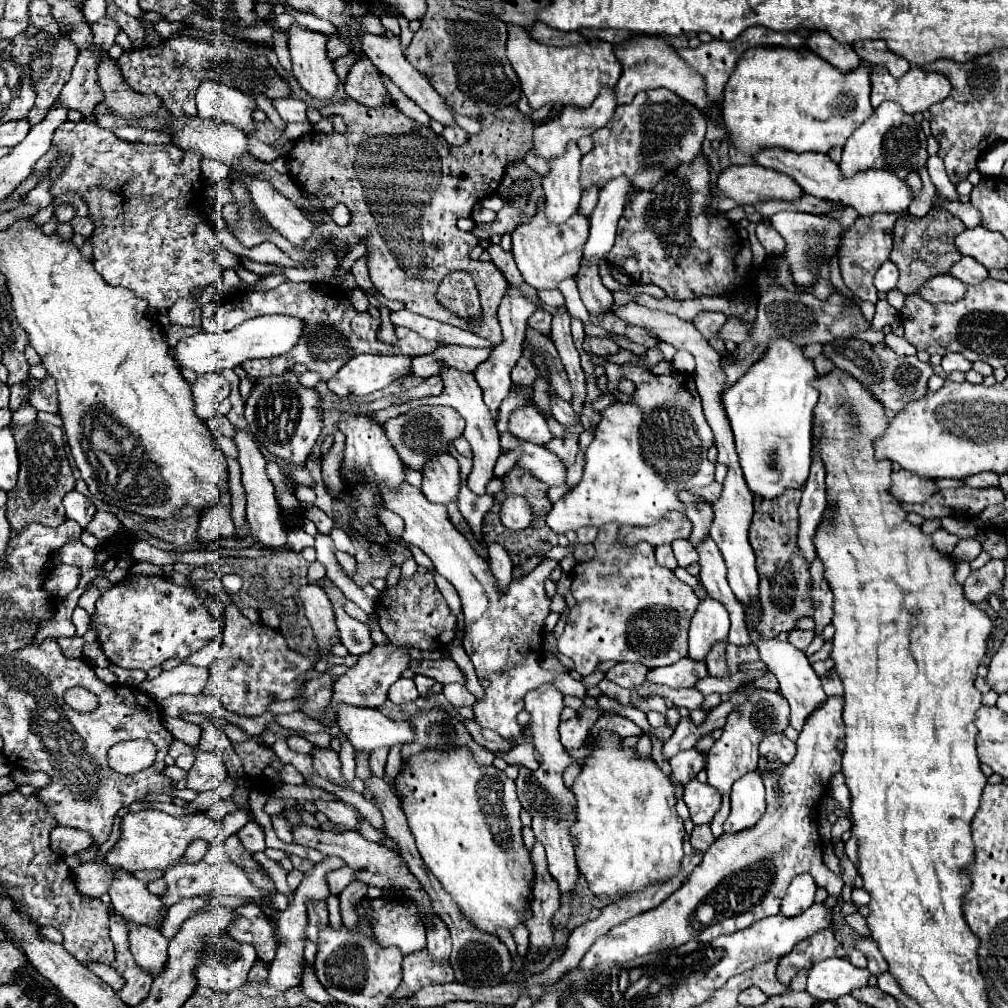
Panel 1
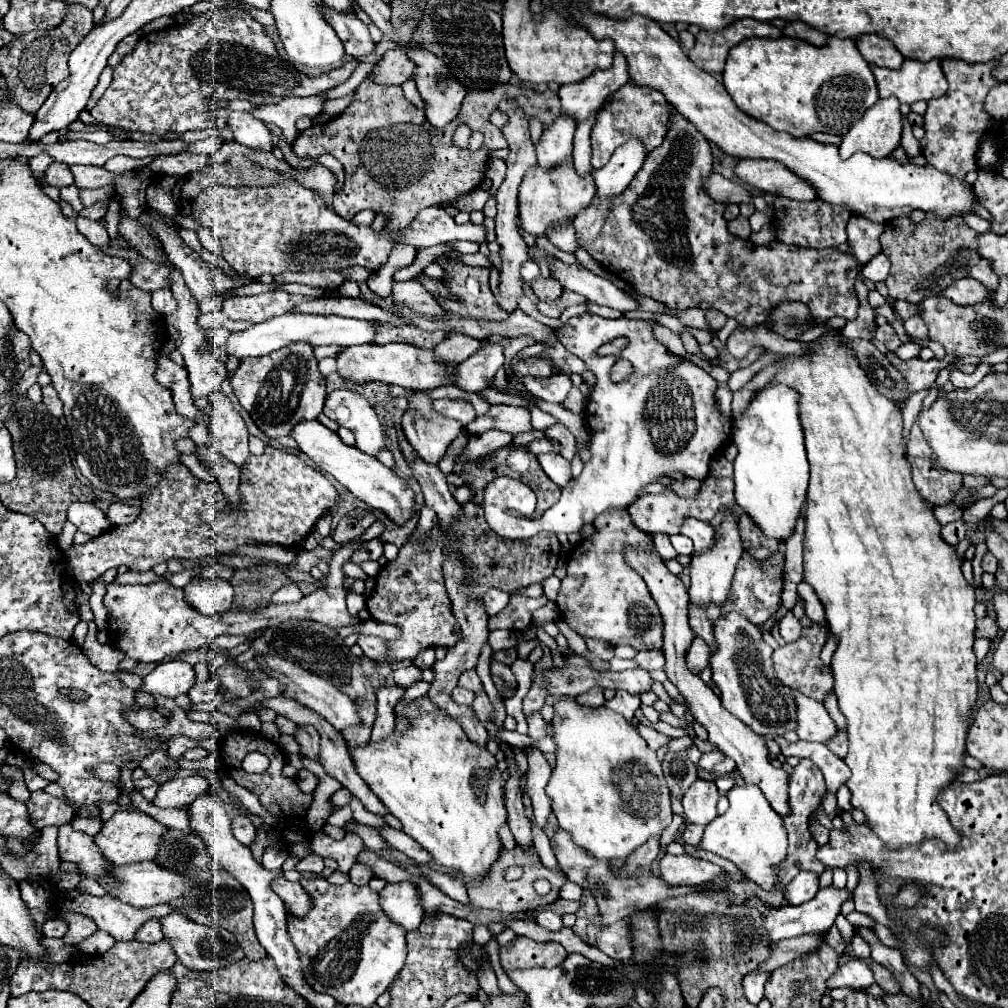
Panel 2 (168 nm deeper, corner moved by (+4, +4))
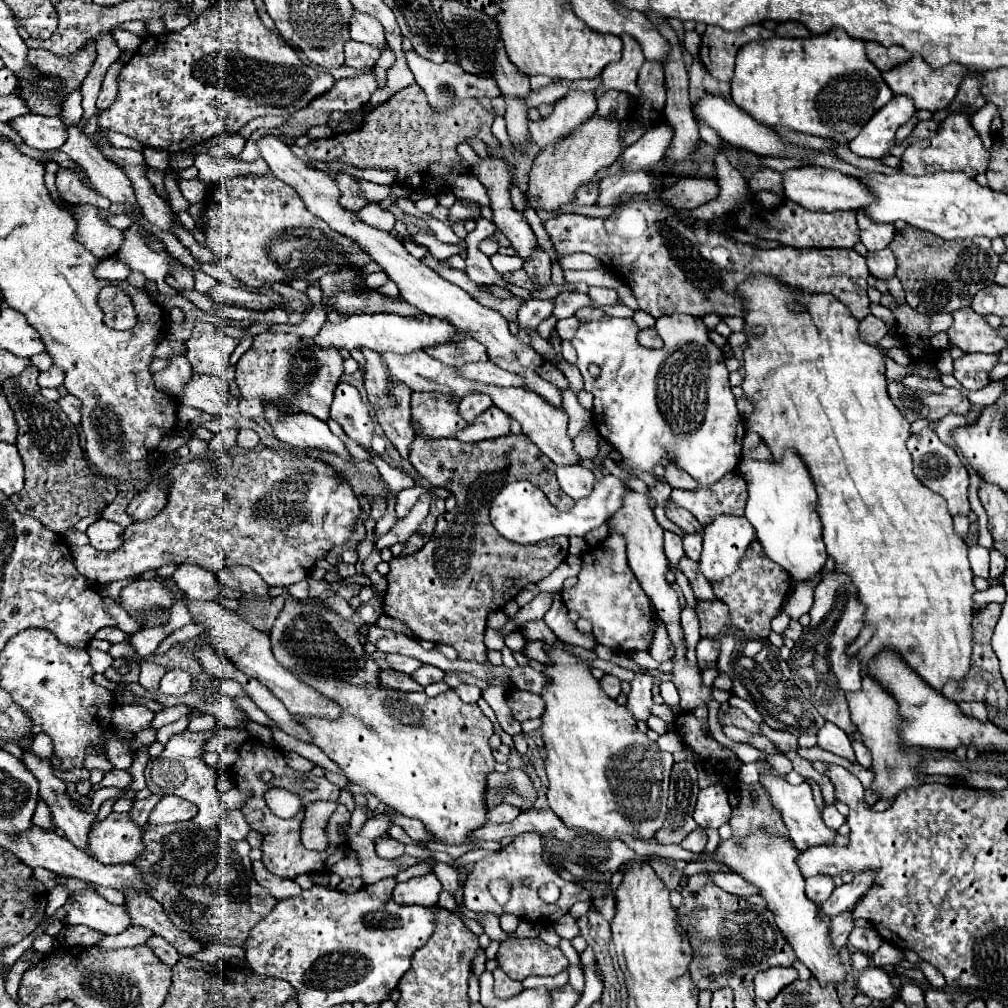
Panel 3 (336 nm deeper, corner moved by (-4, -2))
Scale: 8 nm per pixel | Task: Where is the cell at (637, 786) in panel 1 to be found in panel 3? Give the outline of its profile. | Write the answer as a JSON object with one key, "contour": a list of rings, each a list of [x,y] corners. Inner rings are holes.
{"contour":[[[544,645],[552,665],[546,669],[546,675],[552,679],[544,689],[542,699],[546,701],[546,711],[542,715],[542,737],[548,751],[546,775],[548,775],[548,803],[550,809],[562,819],[570,829],[582,829],[604,839],[620,839],[632,835],[634,839],[650,841],[656,831],[662,827],[668,807],[668,779],[674,759],[670,753],[658,749],[656,741],[650,741],[646,733],[640,733],[636,721],[626,707],[618,705],[606,697],[600,689],[600,681],[592,677],[590,667],[568,655],[562,647]]]}

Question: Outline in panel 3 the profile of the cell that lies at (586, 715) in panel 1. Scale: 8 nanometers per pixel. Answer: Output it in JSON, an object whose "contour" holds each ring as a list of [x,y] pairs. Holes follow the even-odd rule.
{"contour":[[[606,675],[606,677],[602,677],[600,685],[602,685],[602,691],[604,691],[610,699],[616,699],[616,697],[620,695],[620,679],[618,679],[618,677]]]}

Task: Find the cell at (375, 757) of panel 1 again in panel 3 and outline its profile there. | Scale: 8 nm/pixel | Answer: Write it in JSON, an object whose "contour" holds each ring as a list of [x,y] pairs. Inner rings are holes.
{"contour":[[[382,669],[380,671],[380,685],[394,689],[394,691],[422,691],[424,687],[420,687],[416,681],[412,681],[410,675],[400,673],[400,671],[392,671],[392,669]]]}

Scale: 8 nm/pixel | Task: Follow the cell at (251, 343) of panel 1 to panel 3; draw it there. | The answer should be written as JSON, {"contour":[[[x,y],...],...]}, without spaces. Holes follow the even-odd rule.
{"contour":[[[352,315],[338,323],[324,323],[322,329],[314,335],[314,343],[318,347],[336,347],[338,351],[354,351],[354,349],[372,349],[378,353],[408,353],[416,349],[424,349],[428,345],[444,345],[450,341],[454,327],[446,319],[438,317],[400,317],[400,315]]]}

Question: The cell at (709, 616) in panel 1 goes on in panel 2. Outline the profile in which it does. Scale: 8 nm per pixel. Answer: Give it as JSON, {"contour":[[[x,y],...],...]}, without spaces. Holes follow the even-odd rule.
{"contour":[[[734,515],[724,517],[722,525],[720,525],[720,533],[718,531],[714,533],[714,541],[716,543],[712,545],[712,549],[708,549],[704,553],[692,553],[692,561],[690,561],[692,585],[688,589],[688,595],[690,595],[690,601],[700,607],[706,607],[710,601],[714,601],[716,605],[722,605],[726,601],[734,571],[736,571],[736,563],[738,563],[740,555],[744,553],[742,537],[738,531],[738,517],[734,517]]]}

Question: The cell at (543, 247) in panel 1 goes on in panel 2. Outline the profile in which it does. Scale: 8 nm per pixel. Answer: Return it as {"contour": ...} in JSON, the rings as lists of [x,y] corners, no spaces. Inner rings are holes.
{"contour":[[[564,161],[562,165],[556,165],[554,169],[542,169],[540,165],[534,165],[524,175],[524,181],[518,191],[518,207],[520,207],[520,219],[524,229],[538,237],[542,235],[550,223],[568,223],[572,215],[576,215],[580,209],[590,205],[590,201],[596,195],[596,185],[592,181],[592,175],[578,175],[572,161]]]}

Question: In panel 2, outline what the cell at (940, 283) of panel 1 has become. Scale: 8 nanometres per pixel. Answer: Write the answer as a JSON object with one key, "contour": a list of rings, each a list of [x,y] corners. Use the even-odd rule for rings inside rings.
{"contour":[[[972,277],[954,281],[946,289],[946,293],[944,293],[944,297],[948,297],[950,301],[954,301],[956,305],[976,305],[976,303],[984,303],[990,295],[992,295],[992,291],[986,289],[980,281],[976,281]]]}

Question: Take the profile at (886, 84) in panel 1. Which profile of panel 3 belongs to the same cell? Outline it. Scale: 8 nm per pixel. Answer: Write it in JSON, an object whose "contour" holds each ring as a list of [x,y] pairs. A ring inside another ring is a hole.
{"contour":[[[912,55],[912,59],[908,63],[902,63],[902,65],[894,67],[892,71],[882,73],[882,77],[894,95],[912,97],[912,101],[918,109],[940,111],[940,109],[946,109],[948,103],[956,97],[956,91],[958,91],[958,85],[962,81],[964,73],[966,73],[966,67],[960,63],[948,63],[946,67],[932,69],[924,59],[920,59],[920,55]]]}

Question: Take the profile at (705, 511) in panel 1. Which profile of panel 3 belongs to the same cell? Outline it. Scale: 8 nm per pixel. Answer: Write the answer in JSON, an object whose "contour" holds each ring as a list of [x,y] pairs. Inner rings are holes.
{"contour":[[[668,465],[668,467],[666,467],[664,481],[666,481],[666,483],[670,483],[674,489],[688,489],[688,491],[692,491],[692,489],[696,489],[696,487],[698,487],[698,483],[696,483],[688,473],[684,473],[682,469],[672,467],[672,465]]]}

